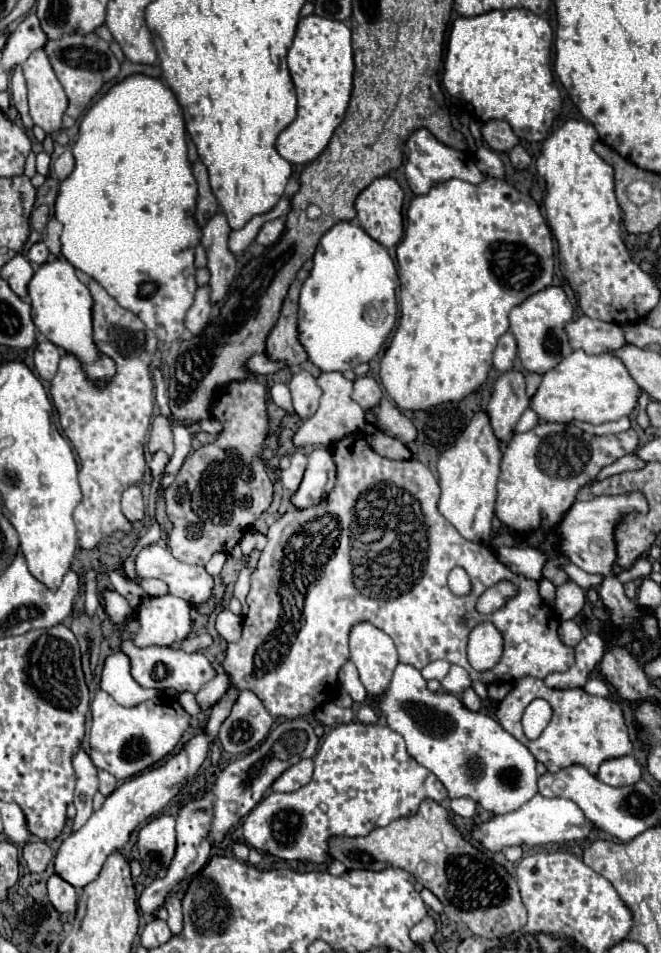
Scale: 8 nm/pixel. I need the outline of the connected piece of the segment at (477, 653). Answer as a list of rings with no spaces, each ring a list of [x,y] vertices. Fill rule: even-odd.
[[[490,622],[478,624],[470,632],[468,662],[474,670],[490,670],[502,656],[502,636]]]

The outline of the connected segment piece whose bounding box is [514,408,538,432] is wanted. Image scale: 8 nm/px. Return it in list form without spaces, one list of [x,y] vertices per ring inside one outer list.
[[[528,408],[528,410],[522,414],[522,420],[518,420],[514,432],[528,432],[528,430],[532,430],[532,428],[536,426],[536,422],[538,422],[538,416]]]

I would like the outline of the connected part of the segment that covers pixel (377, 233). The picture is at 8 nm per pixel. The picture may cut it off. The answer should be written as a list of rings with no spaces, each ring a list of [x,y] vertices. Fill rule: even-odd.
[[[376,178],[354,202],[360,228],[382,246],[396,246],[404,234],[402,202],[404,192],[394,178]]]

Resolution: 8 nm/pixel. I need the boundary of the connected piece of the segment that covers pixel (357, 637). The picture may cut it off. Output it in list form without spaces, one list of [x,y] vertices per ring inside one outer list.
[[[358,622],[350,628],[350,660],[356,664],[368,694],[382,694],[390,686],[394,666],[398,666],[392,638],[370,622]]]

